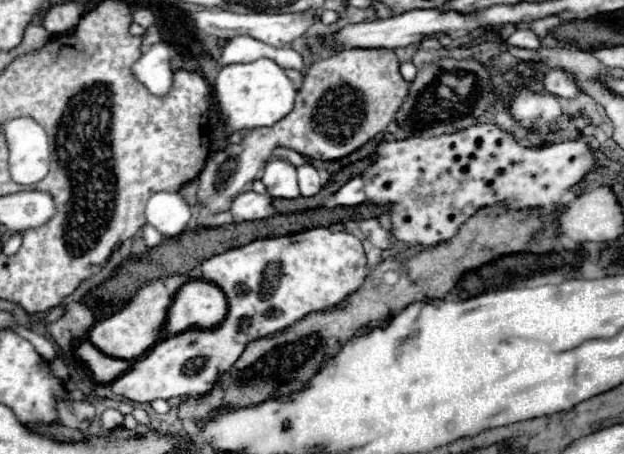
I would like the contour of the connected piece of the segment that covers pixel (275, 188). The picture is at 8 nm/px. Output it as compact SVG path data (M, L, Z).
M286 160L268 162L262 182L268 188L268 194L272 198L298 198L300 196L296 168Z

